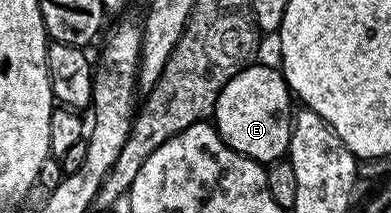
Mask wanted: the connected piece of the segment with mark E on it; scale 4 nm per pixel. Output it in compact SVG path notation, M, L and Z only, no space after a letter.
M248 63L234 74L219 91L214 110L214 124L220 138L234 151L261 163L281 160L288 152L292 134L293 94L280 69Z

